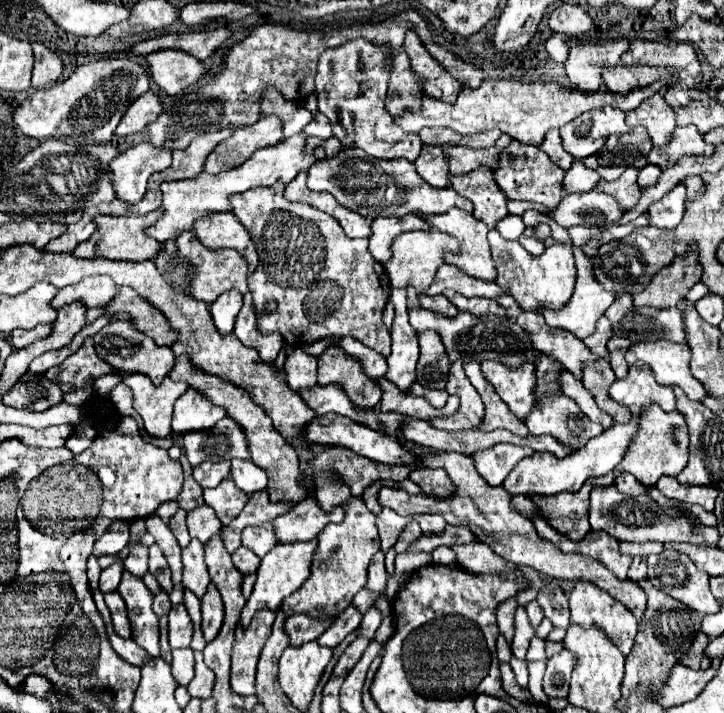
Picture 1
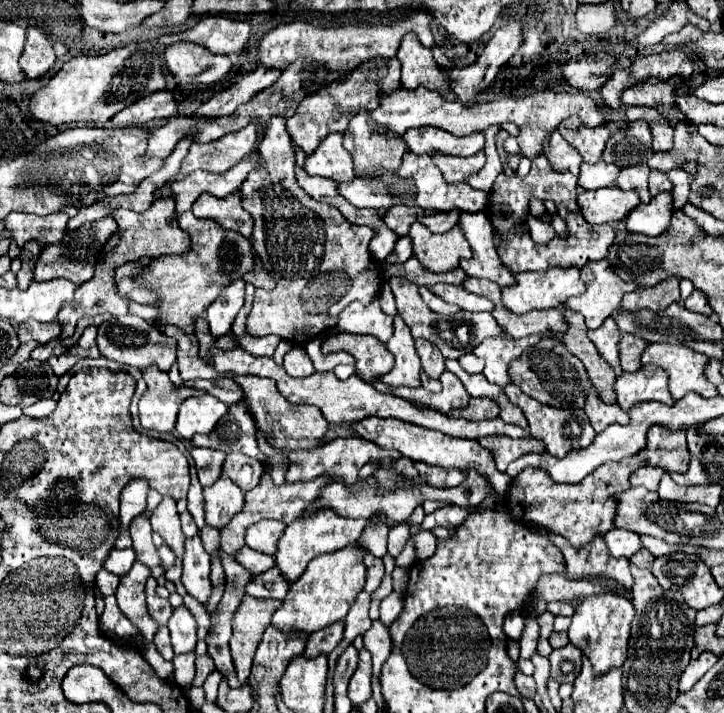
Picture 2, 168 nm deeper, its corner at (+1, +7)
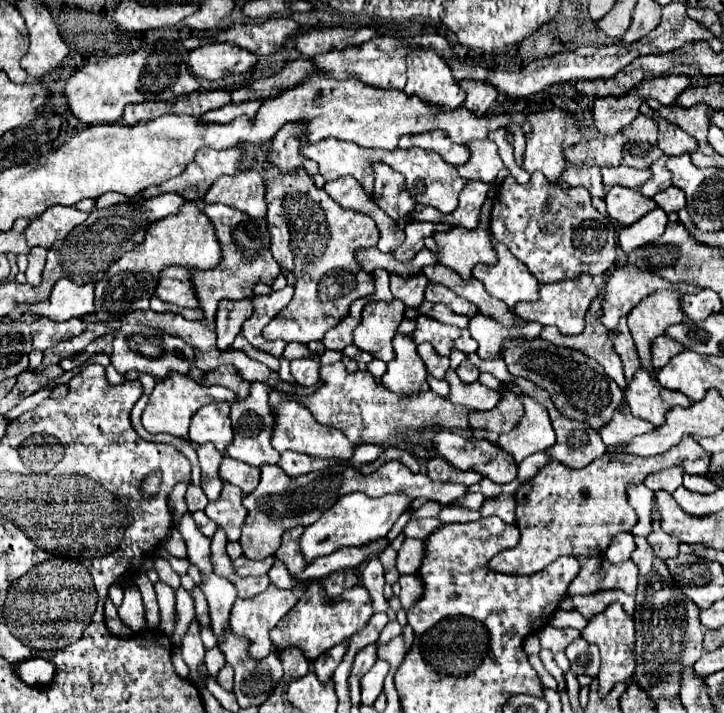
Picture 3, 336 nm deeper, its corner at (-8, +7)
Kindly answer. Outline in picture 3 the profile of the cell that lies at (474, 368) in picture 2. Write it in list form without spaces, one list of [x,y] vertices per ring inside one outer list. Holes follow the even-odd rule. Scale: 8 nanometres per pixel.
[[[472,353],[472,355],[468,355],[468,359],[478,367],[478,371],[486,371],[486,373],[490,373],[490,375],[494,375],[496,379],[500,379],[500,381],[508,381],[508,383],[514,383],[516,387],[520,387],[522,389],[522,393],[524,395],[528,395],[528,397],[532,397],[534,401],[538,401],[540,405],[544,405],[546,407],[546,411],[548,411],[548,415],[550,415],[550,419],[552,419],[552,427],[554,427],[554,431],[556,431],[556,445],[554,447],[550,447],[550,455],[554,457],[554,459],[558,459],[558,461],[562,461],[564,465],[568,465],[568,467],[572,467],[572,469],[578,469],[578,467],[586,467],[586,465],[590,465],[596,457],[602,457],[604,455],[604,449],[606,449],[606,445],[604,445],[604,441],[602,441],[602,437],[600,437],[600,433],[598,431],[594,431],[590,425],[586,425],[584,421],[574,421],[574,419],[568,419],[568,417],[564,417],[558,409],[554,409],[554,405],[552,405],[552,401],[550,401],[550,397],[548,397],[548,393],[544,393],[544,389],[536,389],[536,385],[532,385],[532,381],[524,381],[522,377],[512,377],[510,373],[508,373],[508,369],[506,369],[506,365],[504,365],[504,361],[500,359],[500,361],[482,361],[476,353]]]

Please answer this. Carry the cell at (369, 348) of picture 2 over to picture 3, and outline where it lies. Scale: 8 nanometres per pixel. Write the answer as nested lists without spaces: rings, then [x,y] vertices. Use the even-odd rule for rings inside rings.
[[[402,301],[368,303],[362,313],[362,323],[352,331],[354,345],[372,353],[372,357],[390,363],[394,359],[392,339],[404,319],[406,305]]]

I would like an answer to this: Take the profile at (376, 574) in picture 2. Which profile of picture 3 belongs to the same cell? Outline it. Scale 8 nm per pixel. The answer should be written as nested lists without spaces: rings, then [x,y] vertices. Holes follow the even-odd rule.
[[[372,559],[364,565],[362,569],[362,583],[368,589],[370,597],[372,597],[372,605],[374,611],[386,611],[388,609],[388,601],[384,597],[384,567],[378,559]]]

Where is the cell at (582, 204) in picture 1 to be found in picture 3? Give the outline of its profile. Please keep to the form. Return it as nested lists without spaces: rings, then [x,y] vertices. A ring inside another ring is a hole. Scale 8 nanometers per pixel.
[[[610,187],[604,203],[608,215],[618,219],[622,225],[632,225],[644,213],[656,209],[654,199],[648,199],[638,189],[628,189],[628,187]]]

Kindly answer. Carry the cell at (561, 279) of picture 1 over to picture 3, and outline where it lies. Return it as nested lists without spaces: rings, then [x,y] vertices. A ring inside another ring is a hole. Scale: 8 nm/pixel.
[[[578,275],[570,281],[556,281],[556,283],[542,283],[538,289],[538,299],[532,303],[516,303],[514,313],[524,321],[536,321],[540,325],[556,325],[566,335],[576,335],[584,329],[584,313],[592,299],[598,297],[598,287],[592,275]]]

